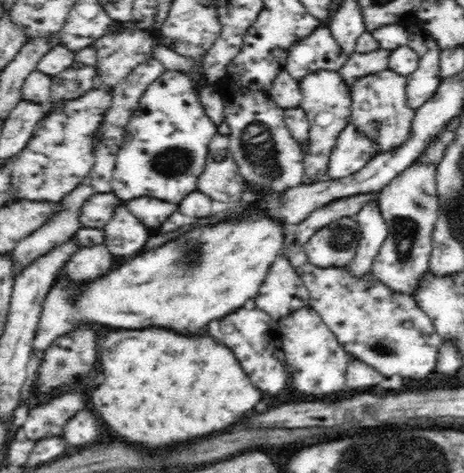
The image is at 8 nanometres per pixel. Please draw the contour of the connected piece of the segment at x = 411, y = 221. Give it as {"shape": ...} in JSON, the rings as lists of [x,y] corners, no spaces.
{"shape":[[[412,163],[378,192],[377,204],[386,221],[388,234],[370,271],[394,292],[413,296],[419,287],[419,278],[429,269],[432,233],[440,210],[436,173],[437,165]]]}

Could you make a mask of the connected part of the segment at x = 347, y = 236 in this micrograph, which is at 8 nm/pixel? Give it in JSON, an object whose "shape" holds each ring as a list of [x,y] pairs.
{"shape":[[[344,217],[326,226],[303,244],[307,259],[320,268],[347,267],[356,254],[361,230],[352,217]]]}

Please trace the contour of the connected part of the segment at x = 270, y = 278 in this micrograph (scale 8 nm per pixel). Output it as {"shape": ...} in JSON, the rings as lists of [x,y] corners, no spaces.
{"shape":[[[279,254],[272,263],[264,282],[260,285],[255,300],[258,309],[268,313],[274,320],[286,318],[291,312],[309,306],[310,291],[298,276],[294,267],[287,262],[286,255]]]}

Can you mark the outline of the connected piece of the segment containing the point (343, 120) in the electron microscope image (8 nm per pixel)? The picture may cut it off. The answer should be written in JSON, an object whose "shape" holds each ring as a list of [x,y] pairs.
{"shape":[[[318,70],[308,73],[299,82],[302,92],[301,108],[304,109],[310,125],[309,143],[303,158],[304,174],[302,183],[309,185],[327,180],[327,168],[332,149],[344,128],[350,124],[351,88],[339,76],[338,71]]]}

